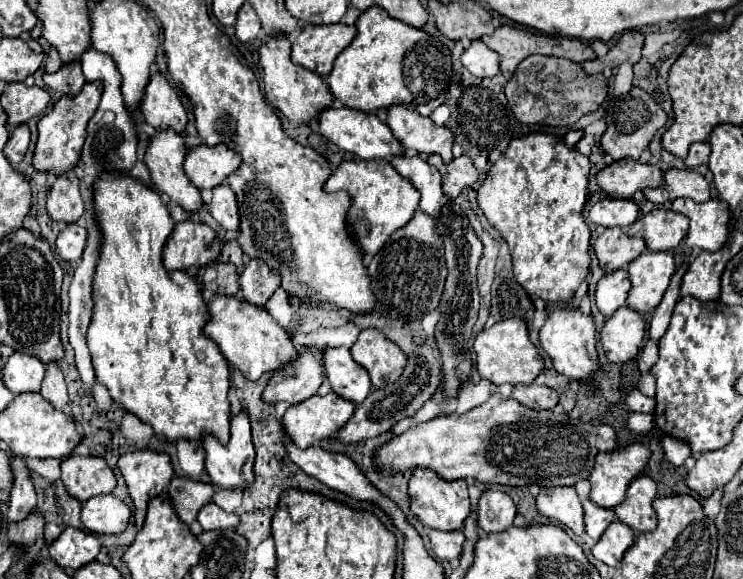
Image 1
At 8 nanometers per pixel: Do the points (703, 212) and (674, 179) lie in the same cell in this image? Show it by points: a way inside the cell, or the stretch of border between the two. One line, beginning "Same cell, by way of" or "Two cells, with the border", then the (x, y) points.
Two cells, with the border (670, 206), (676, 199), (679, 198), (690, 198), (691, 200), (693, 200), (693, 202), (697, 203), (709, 201), (711, 198)

